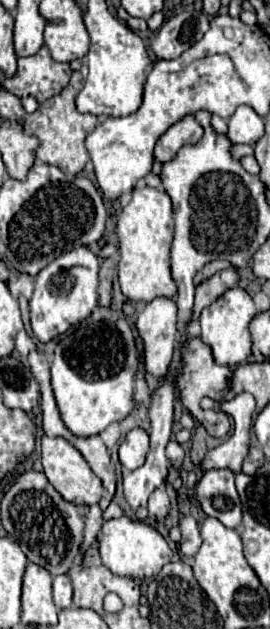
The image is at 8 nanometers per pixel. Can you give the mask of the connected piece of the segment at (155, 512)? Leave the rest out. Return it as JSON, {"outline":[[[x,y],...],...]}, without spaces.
{"outline":[[[158,488],[154,496],[148,500],[148,512],[150,512],[150,522],[164,522],[170,516],[170,498],[166,494],[166,488]]]}

